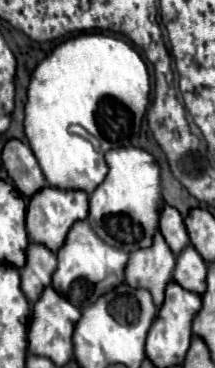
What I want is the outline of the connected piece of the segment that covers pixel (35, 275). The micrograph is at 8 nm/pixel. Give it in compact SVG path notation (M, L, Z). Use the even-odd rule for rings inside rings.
M30 244L26 250L26 266L20 270L22 290L30 302L36 302L42 296L42 290L52 282L52 274L58 266L56 254L46 250L42 244Z

